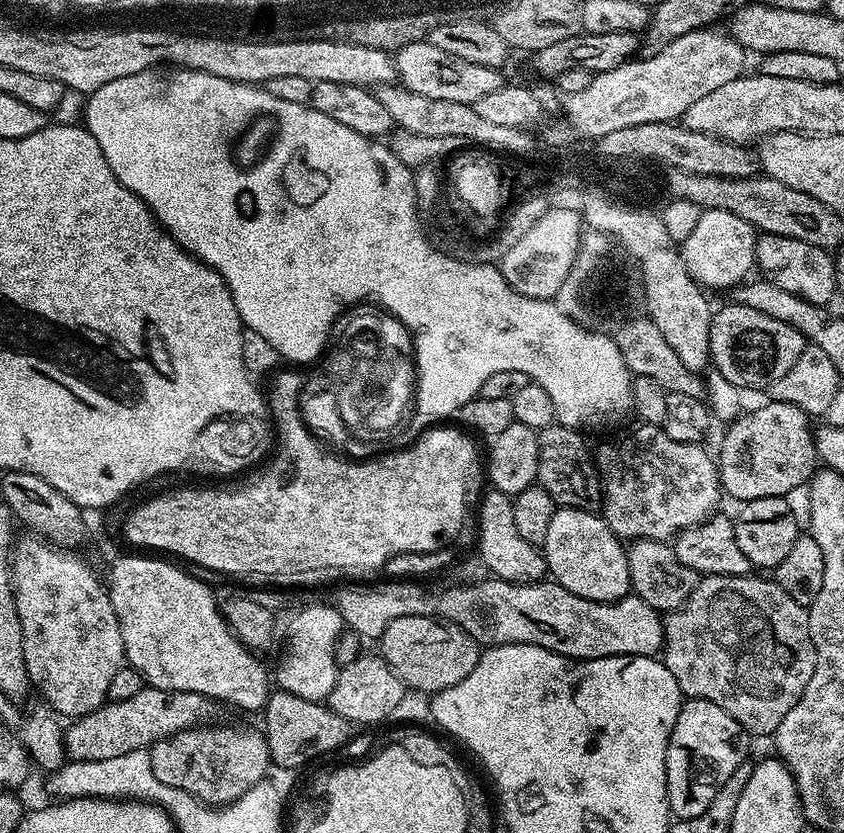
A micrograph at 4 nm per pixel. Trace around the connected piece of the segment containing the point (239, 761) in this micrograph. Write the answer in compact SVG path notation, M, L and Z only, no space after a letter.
M197 726L158 741L148 749L154 778L166 786L186 790L209 806L233 804L250 786L269 775L270 757L263 731L252 728Z

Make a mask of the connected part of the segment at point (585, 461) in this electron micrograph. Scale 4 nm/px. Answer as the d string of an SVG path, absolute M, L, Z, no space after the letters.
M553 422L549 428L538 432L538 474L536 479L555 498L557 505L565 508L592 510L601 503L602 485L596 470L593 453L581 433Z

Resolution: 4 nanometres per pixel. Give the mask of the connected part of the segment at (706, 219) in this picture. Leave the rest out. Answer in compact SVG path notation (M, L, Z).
M705 208L701 211L694 230L679 245L679 250L690 278L694 278L697 284L708 290L731 290L745 283L750 276L748 271L756 268L757 239L756 229L750 226L750 222L742 222L738 214L730 214L730 210Z

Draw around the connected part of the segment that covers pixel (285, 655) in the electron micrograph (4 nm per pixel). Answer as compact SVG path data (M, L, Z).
M312 604L298 611L288 622L286 634L284 636L284 646L278 660L274 666L274 680L279 684L279 689L292 694L298 694L300 698L307 701L325 701L330 690L333 689L338 671L336 661L336 645L344 632L343 616L335 605Z

